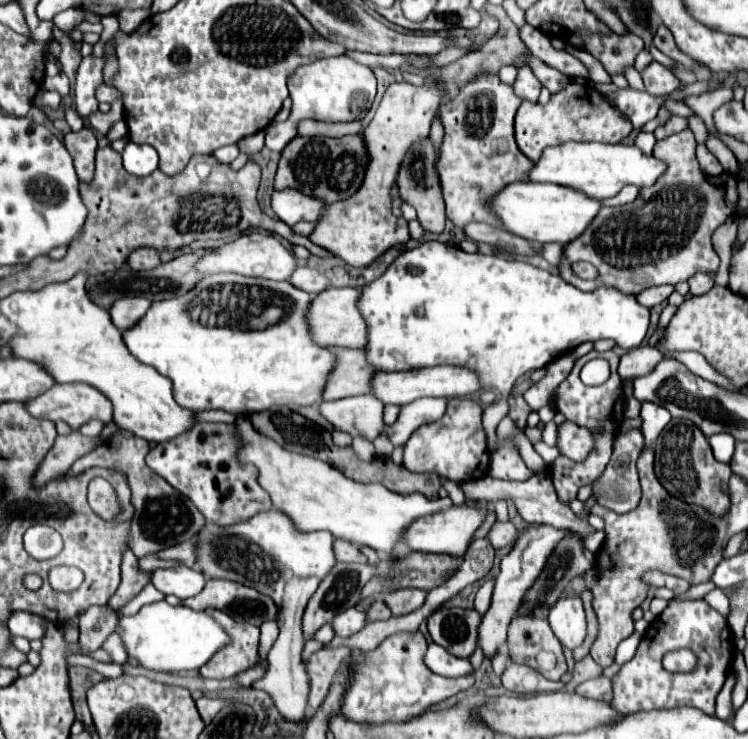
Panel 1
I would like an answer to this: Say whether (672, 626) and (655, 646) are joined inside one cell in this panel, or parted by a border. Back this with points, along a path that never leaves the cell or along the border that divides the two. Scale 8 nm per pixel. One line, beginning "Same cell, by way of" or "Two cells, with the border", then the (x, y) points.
Same cell, by way of (661, 635)

